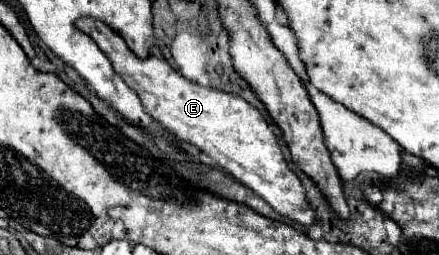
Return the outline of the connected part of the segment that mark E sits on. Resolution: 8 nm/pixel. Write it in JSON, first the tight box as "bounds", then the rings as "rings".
{"bounds":[77,18,317,226],"rings":[[[81,18],[77,22],[77,28],[87,32],[97,42],[97,46],[111,60],[115,72],[123,78],[123,82],[137,92],[145,112],[163,128],[173,132],[179,140],[189,142],[203,154],[211,156],[215,164],[231,172],[243,186],[251,188],[257,196],[269,202],[281,216],[287,216],[289,220],[303,226],[311,226],[317,222],[315,210],[307,202],[307,194],[299,176],[287,166],[277,136],[255,106],[251,106],[241,96],[227,94],[215,88],[203,88],[183,78],[161,56],[153,54],[147,60],[137,58],[127,48],[125,40],[103,22]]]}

